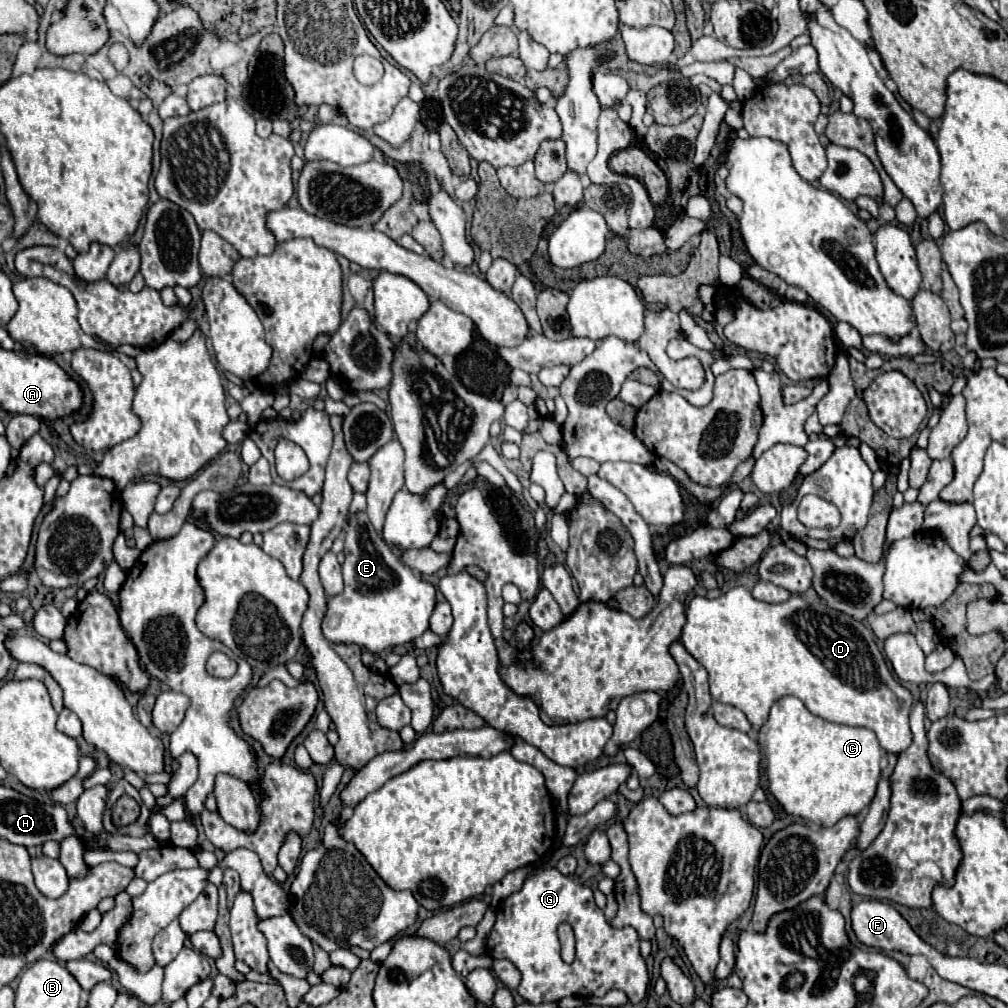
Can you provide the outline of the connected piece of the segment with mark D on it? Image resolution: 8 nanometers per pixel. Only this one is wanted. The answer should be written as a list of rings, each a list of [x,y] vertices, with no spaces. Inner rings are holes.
[[[741,585],[717,599],[693,597],[685,613],[687,623],[683,627],[683,645],[707,669],[711,697],[741,709],[755,731],[767,723],[769,709],[779,697],[795,695],[813,715],[833,723],[859,725],[875,731],[881,749],[889,755],[899,755],[911,745],[913,733],[909,729],[909,713],[913,695],[895,681],[877,649],[871,629],[867,629],[863,621],[855,621],[853,617],[847,617],[847,613],[839,613],[819,599],[809,603],[801,595],[791,595],[783,603],[763,603],[753,599],[751,591]]]

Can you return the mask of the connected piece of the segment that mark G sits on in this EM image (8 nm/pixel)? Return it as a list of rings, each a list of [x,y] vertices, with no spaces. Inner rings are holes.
[[[545,867],[539,873],[527,877],[521,891],[503,899],[503,903],[497,907],[497,919],[487,939],[487,955],[493,959],[509,959],[521,971],[521,985],[517,987],[517,991],[525,1001],[535,1005],[559,1001],[563,997],[581,997],[581,999],[603,997],[611,989],[623,991],[631,1003],[641,1003],[645,999],[649,985],[647,963],[639,951],[639,933],[635,933],[635,929],[631,927],[623,929],[611,927],[603,911],[595,905],[593,891],[561,875],[559,869],[555,867]],[[563,921],[573,927],[577,939],[577,955],[573,963],[561,961],[559,955],[557,927]]]

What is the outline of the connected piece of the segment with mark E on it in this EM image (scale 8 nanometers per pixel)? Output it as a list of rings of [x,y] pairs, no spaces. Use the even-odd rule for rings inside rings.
[[[365,511],[349,515],[343,533],[345,591],[327,599],[323,635],[333,643],[355,643],[371,653],[407,645],[421,637],[429,629],[431,609],[435,609],[435,587],[399,561],[393,549],[377,535]]]

